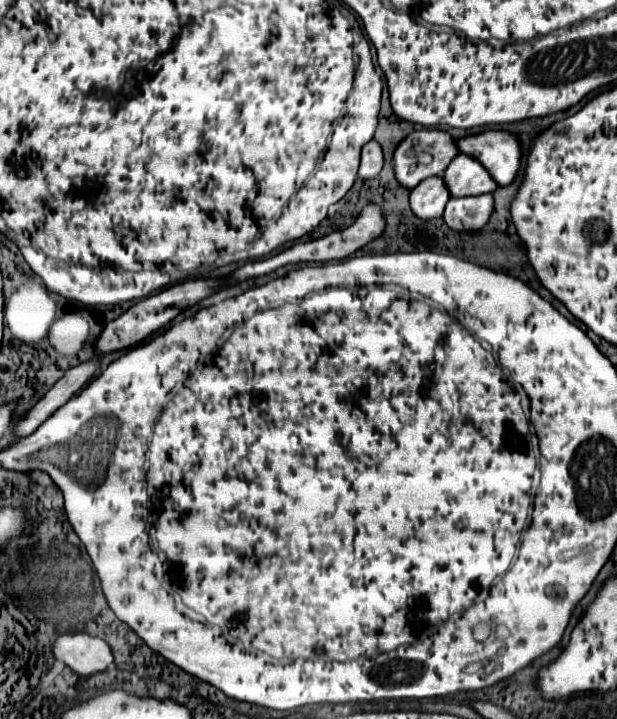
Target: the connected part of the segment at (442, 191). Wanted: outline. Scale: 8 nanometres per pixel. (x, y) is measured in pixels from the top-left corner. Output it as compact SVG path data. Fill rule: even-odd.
M428 177L414 191L410 191L410 207L420 219L442 217L450 193L440 177Z

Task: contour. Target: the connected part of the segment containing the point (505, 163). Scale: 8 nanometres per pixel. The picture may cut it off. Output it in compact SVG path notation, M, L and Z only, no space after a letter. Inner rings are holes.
M484 131L456 141L458 151L478 159L498 185L508 185L520 169L520 145L504 131Z

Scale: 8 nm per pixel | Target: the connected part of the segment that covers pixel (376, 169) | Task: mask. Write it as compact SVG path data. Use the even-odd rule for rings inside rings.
M372 139L362 147L362 159L360 159L360 169L358 177L360 179L374 179L382 171L382 149L380 145Z

